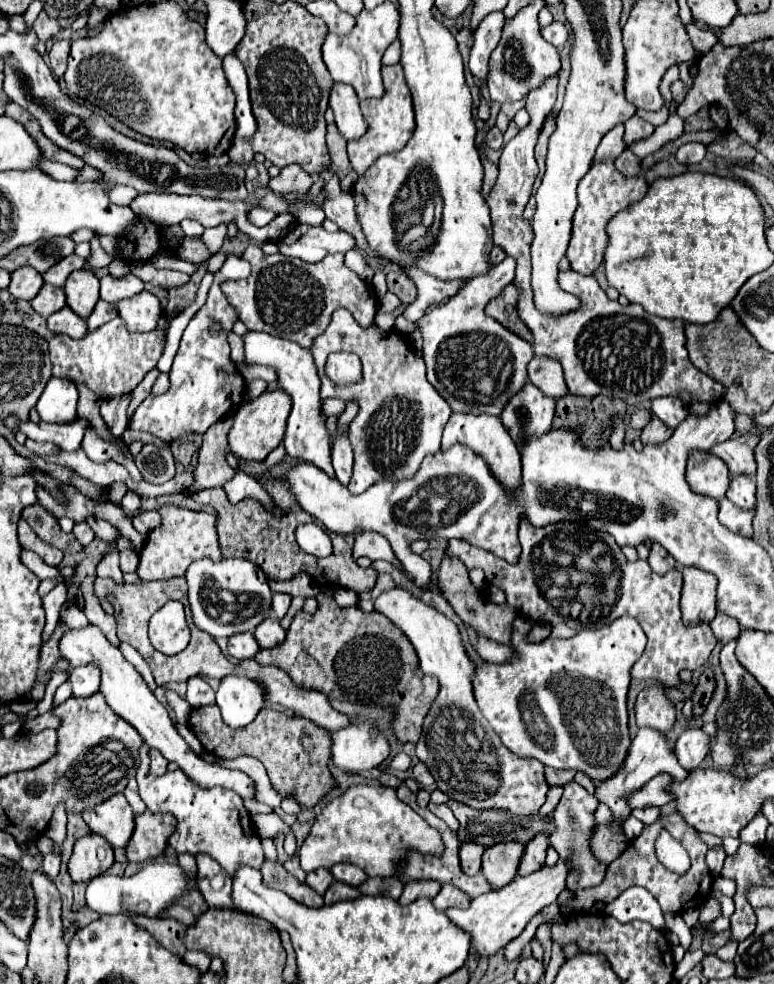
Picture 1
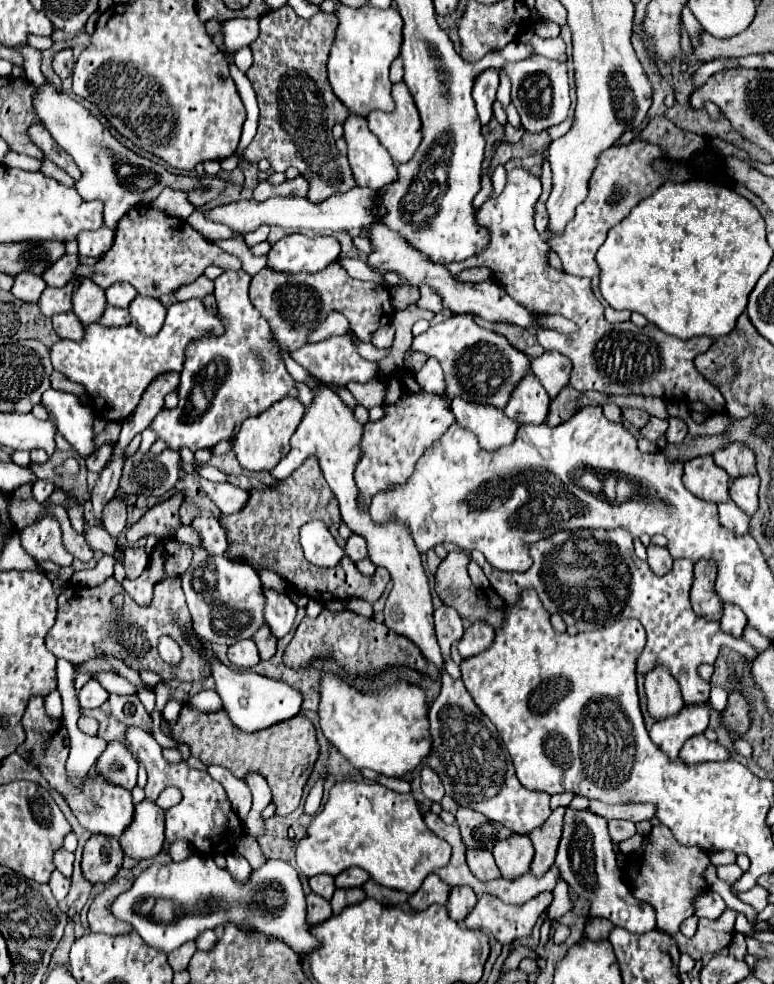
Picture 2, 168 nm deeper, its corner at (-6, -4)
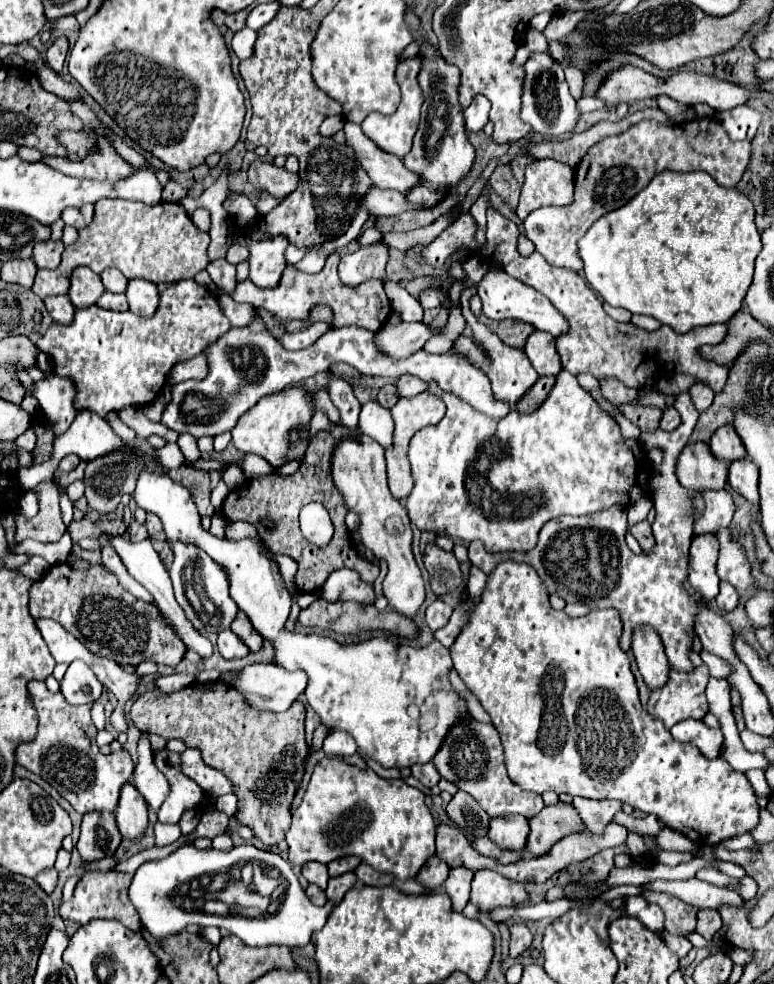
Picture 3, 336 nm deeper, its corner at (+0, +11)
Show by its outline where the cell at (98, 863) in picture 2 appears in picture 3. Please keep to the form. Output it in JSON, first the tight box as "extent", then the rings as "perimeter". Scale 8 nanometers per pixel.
{"extent":[76,811,122,861],"perimeter":[[[108,811],[86,813],[82,819],[82,833],[76,849],[84,861],[98,861],[112,857],[118,849],[122,837],[116,827],[114,815]]]}

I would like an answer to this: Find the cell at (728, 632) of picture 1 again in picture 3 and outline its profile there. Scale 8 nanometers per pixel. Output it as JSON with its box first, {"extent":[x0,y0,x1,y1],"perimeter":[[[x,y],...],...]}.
{"extent":[716,583,740,613],"perimeter":[[[720,583],[720,593],[718,593],[718,597],[716,597],[716,605],[724,611],[724,613],[730,613],[732,609],[736,609],[736,605],[738,605],[738,601],[740,601],[740,597],[738,597],[738,593],[732,589],[732,585],[728,585],[728,583]]]}

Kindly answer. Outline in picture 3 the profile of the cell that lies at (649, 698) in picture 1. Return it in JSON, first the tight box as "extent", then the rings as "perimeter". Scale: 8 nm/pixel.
{"extent":[632,629,668,691],"perimeter":[[[636,629],[636,637],[632,637],[632,653],[650,691],[668,683],[668,657],[660,645],[660,637],[656,637],[652,629]]]}

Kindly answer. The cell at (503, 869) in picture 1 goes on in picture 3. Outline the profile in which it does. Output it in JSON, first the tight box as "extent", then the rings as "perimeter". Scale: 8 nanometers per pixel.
{"extent":[488,815,528,851],"perimeter":[[[520,815],[492,819],[488,837],[500,849],[522,851],[526,847],[526,837],[528,837],[528,819],[520,817]]]}

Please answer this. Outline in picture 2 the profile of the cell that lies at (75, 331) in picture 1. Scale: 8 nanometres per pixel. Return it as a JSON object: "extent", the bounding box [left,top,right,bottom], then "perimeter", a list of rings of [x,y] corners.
{"extent":[52,310,84,342],"perimeter":[[[72,310],[56,314],[52,318],[52,324],[54,324],[54,330],[58,332],[60,338],[68,338],[68,340],[78,342],[84,336],[84,326],[82,326],[82,322],[76,318],[76,314]]]}

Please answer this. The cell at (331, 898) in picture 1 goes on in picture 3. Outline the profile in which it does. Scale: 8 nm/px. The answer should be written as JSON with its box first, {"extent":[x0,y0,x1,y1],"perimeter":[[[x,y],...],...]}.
{"extent":[326,873,356,905],"perimeter":[[[344,873],[344,875],[340,875],[340,877],[332,877],[332,879],[328,881],[328,887],[326,887],[326,897],[328,897],[328,901],[334,903],[334,905],[338,905],[338,903],[342,901],[344,893],[346,893],[348,889],[352,889],[354,885],[356,885],[356,875],[354,875],[354,873]]]}

